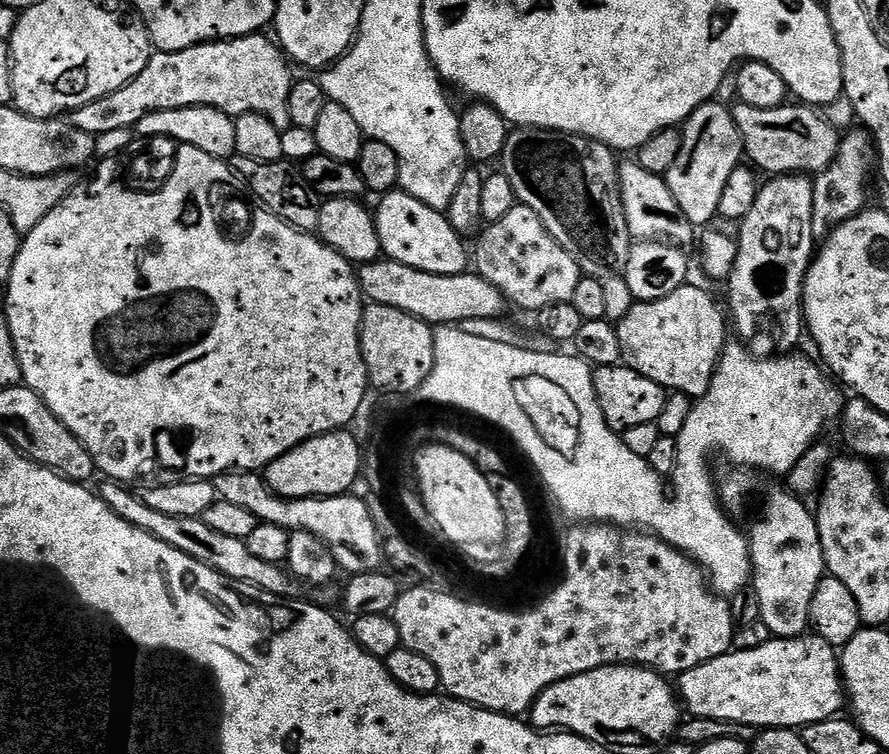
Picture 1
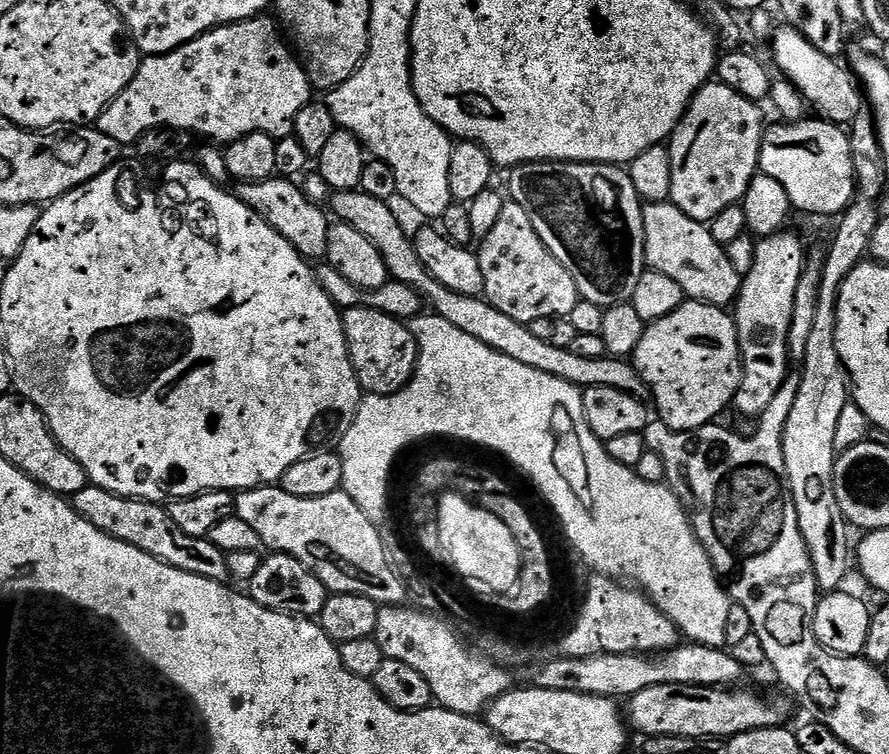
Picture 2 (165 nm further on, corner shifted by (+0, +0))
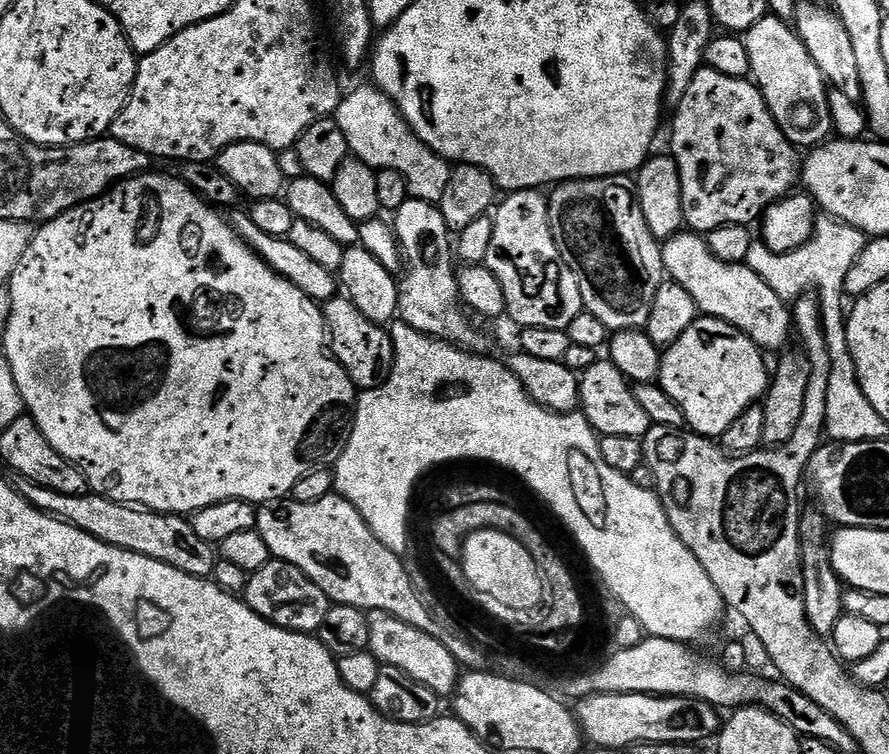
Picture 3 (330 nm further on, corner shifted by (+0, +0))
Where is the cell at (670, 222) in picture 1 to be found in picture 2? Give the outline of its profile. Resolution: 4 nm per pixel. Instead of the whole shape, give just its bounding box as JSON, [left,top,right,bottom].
[644,202,742,306]

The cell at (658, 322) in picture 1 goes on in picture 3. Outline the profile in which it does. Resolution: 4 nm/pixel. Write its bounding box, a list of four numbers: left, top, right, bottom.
[658,315,770,438]

